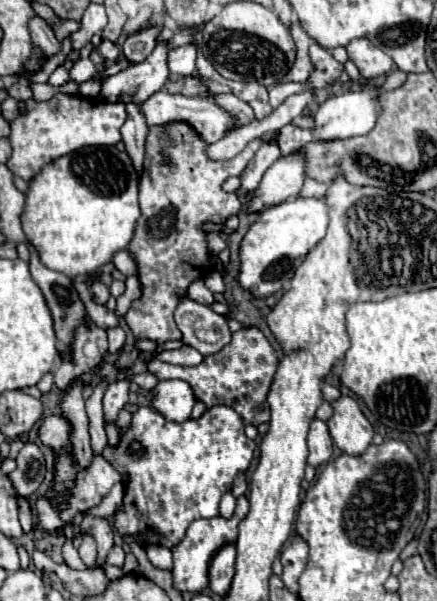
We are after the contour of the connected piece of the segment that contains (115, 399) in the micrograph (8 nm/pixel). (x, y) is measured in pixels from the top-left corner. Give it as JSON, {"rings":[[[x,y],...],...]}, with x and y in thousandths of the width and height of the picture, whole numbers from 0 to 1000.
{"rings":[[[265,632],[247,639],[238,652],[238,696],[265,699],[270,686],[288,676],[293,669],[293,649],[297,649],[297,632]]]}

